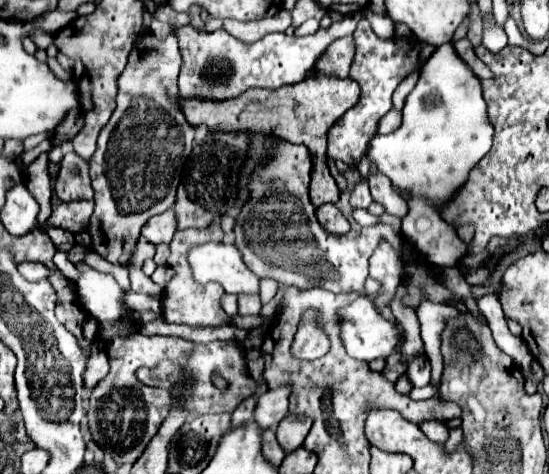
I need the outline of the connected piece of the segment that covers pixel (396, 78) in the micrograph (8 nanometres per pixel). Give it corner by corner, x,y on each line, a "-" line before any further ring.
360,19
356,31
354,31
354,43
356,43
356,55
350,67
350,77
360,83
362,95
360,101
348,109
330,129
328,129
328,159
342,159
346,165
356,169
360,157
364,157
370,139
376,135
378,121
392,109
392,93
400,85
402,79
406,79
410,73
420,71
422,61
422,43
416,41
416,45
406,37
396,39
380,39
370,23
366,19

